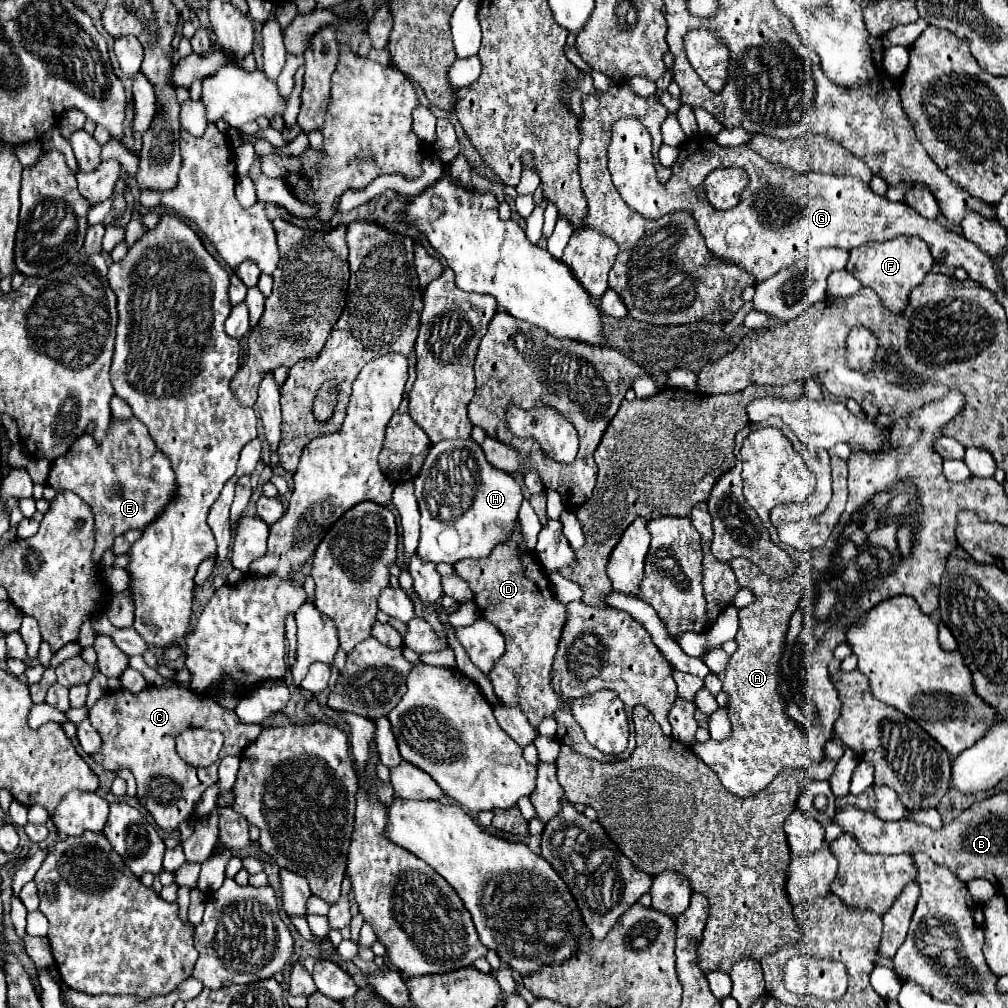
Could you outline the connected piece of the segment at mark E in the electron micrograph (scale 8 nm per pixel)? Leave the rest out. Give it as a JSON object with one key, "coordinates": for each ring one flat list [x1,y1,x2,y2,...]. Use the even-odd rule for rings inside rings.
{"coordinates":[[135,417,129,421,113,419,105,443,95,443,89,431,81,435,67,455,53,461,49,485,57,491,69,489,77,493,93,507,97,527,93,559,97,565,101,555,113,545,113,537,129,529,147,527,169,505,167,499,177,495,169,459,155,447,145,425]]}

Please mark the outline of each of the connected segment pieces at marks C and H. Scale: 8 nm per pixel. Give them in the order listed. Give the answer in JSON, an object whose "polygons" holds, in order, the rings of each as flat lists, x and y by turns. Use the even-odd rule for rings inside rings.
{"polygons":[[[147,685,141,693,131,693,127,689,119,689,119,691,109,691,105,693,89,711,89,721,91,725,101,733,103,737,103,747,101,751,97,751,93,755,93,759,97,763,101,763,105,769,109,771,117,771,121,767,129,767,137,779,137,797,141,799,141,803,151,811,151,815,155,817,157,825,165,831,175,831,181,823,195,819,195,807,201,801,203,791,213,785,217,781,217,767,219,763,213,763,209,767,189,767,175,749,175,737,185,731,185,729,207,729,207,731,219,731,225,737,225,745,221,749,221,757,225,755,241,755,241,751,253,743,259,733,261,733,261,725,247,725,241,723,237,719,235,711,227,711,223,707,219,707,213,699,209,699,207,695,197,695,187,687,155,687,155,685]],[[445,439,441,443,435,443,423,463,423,469,415,479,415,495,421,511,421,539,417,553,425,561,433,561,433,563,443,561,449,565,467,557,481,559,489,555,497,543,507,541,523,501,521,487,513,479,513,475,505,471,497,471,497,467,493,467,485,459,481,445,477,445,473,439]]]}

